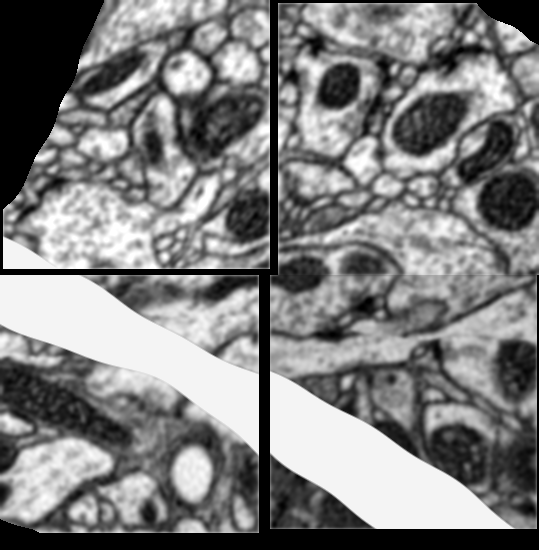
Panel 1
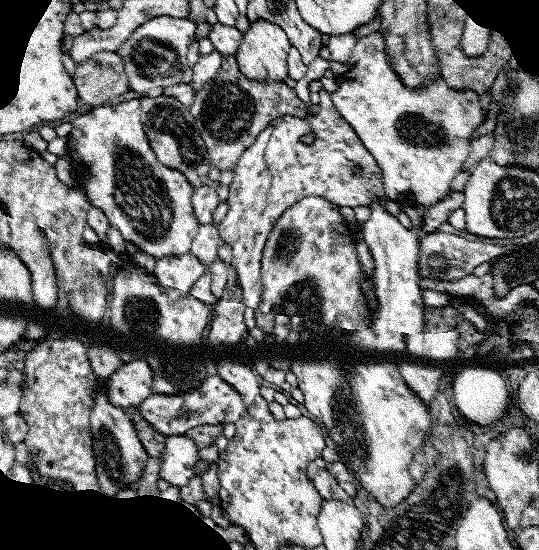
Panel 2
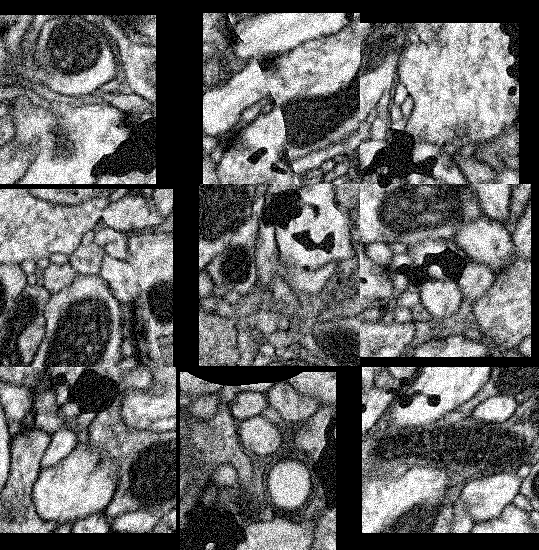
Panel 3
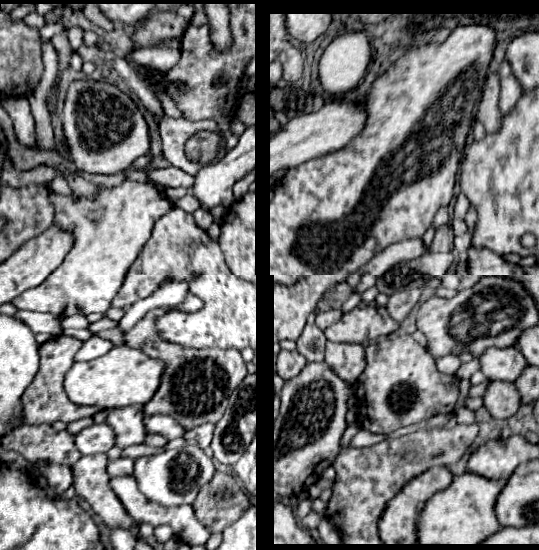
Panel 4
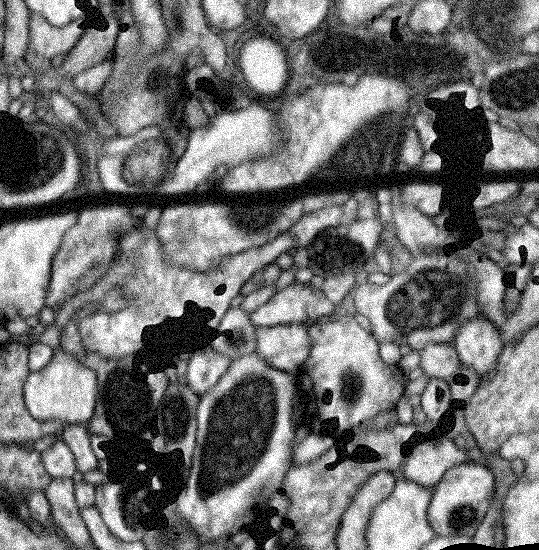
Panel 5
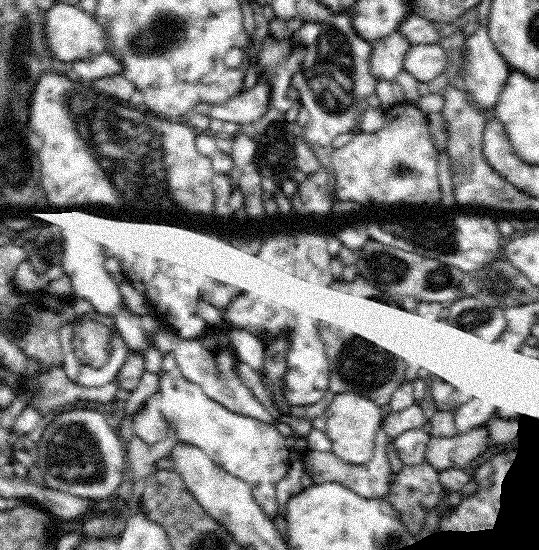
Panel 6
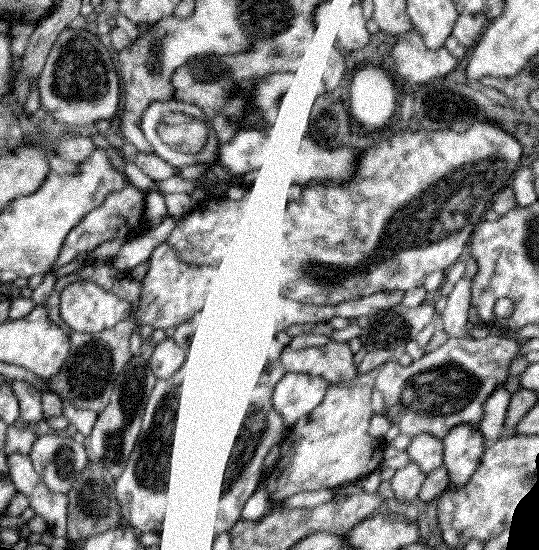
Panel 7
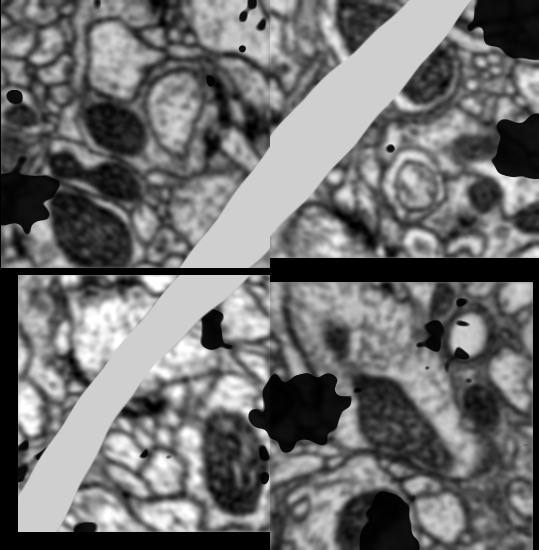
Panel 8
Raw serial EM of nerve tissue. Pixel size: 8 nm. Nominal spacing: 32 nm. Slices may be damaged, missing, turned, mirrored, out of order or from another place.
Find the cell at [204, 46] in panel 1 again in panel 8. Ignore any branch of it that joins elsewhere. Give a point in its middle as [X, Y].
[133, 485]

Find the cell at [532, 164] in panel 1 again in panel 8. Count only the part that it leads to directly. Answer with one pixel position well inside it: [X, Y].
[58, 93]

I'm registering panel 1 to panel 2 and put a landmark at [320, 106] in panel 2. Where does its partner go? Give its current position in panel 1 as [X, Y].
[512, 275]

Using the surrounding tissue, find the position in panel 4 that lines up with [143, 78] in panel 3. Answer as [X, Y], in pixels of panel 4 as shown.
[183, 150]

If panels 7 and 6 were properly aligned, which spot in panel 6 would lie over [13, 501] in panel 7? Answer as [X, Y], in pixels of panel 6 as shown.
[502, 418]

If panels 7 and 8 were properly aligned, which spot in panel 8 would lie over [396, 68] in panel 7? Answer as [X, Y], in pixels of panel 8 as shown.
[492, 354]

